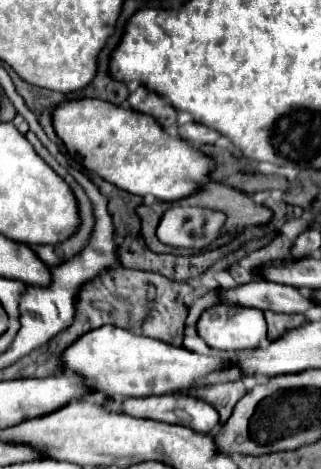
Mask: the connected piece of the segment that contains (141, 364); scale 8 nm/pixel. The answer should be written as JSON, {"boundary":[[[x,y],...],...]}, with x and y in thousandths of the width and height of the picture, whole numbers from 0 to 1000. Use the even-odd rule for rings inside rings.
{"boundary":[[[312,695],[237,729],[224,729],[187,755],[193,793],[243,797],[274,823],[280,836],[343,849],[380,844],[474,844],[474,840],[517,840],[542,836],[548,827],[592,823],[604,810],[698,789],[710,780],[710,763],[648,763],[604,755],[579,742],[555,742],[480,721],[424,716],[399,704],[361,695]]]}

